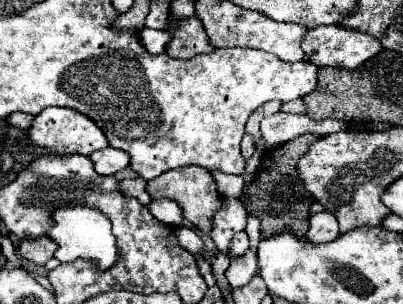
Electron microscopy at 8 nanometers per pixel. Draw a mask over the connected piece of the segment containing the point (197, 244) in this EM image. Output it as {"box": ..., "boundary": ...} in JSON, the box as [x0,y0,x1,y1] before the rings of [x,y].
{"box":[177,227,203,255],"boundary":[[[179,227],[177,229],[177,239],[179,239],[179,245],[183,249],[187,249],[189,253],[193,255],[203,255],[203,241],[197,237],[197,233],[193,229],[187,229],[187,227]]]}

